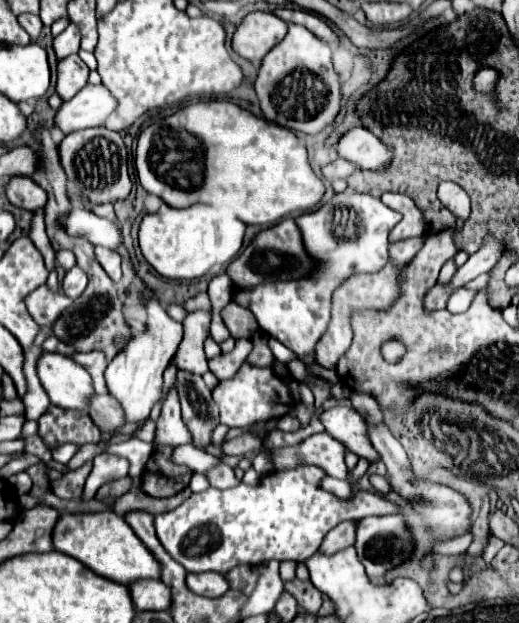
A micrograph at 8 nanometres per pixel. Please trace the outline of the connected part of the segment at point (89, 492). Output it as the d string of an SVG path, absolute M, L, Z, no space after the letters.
M98 454L94 458L94 468L92 468L90 476L92 476L92 482L86 482L80 500L92 500L100 486L128 476L128 462L124 458L118 458L118 456Z

